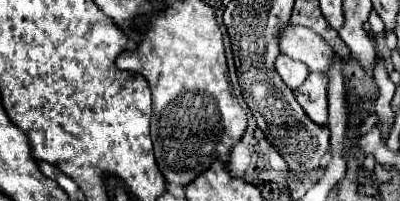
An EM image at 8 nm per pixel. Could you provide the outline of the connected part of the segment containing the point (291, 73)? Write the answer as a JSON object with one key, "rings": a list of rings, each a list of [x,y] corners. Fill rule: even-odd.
{"rings":[[[285,54],[277,56],[275,68],[277,68],[277,72],[281,74],[283,82],[285,82],[291,90],[297,90],[299,84],[303,84],[303,80],[305,80],[307,74],[309,74],[309,68],[305,68],[305,64],[299,64],[297,60],[293,60],[293,58],[285,56]]]}

